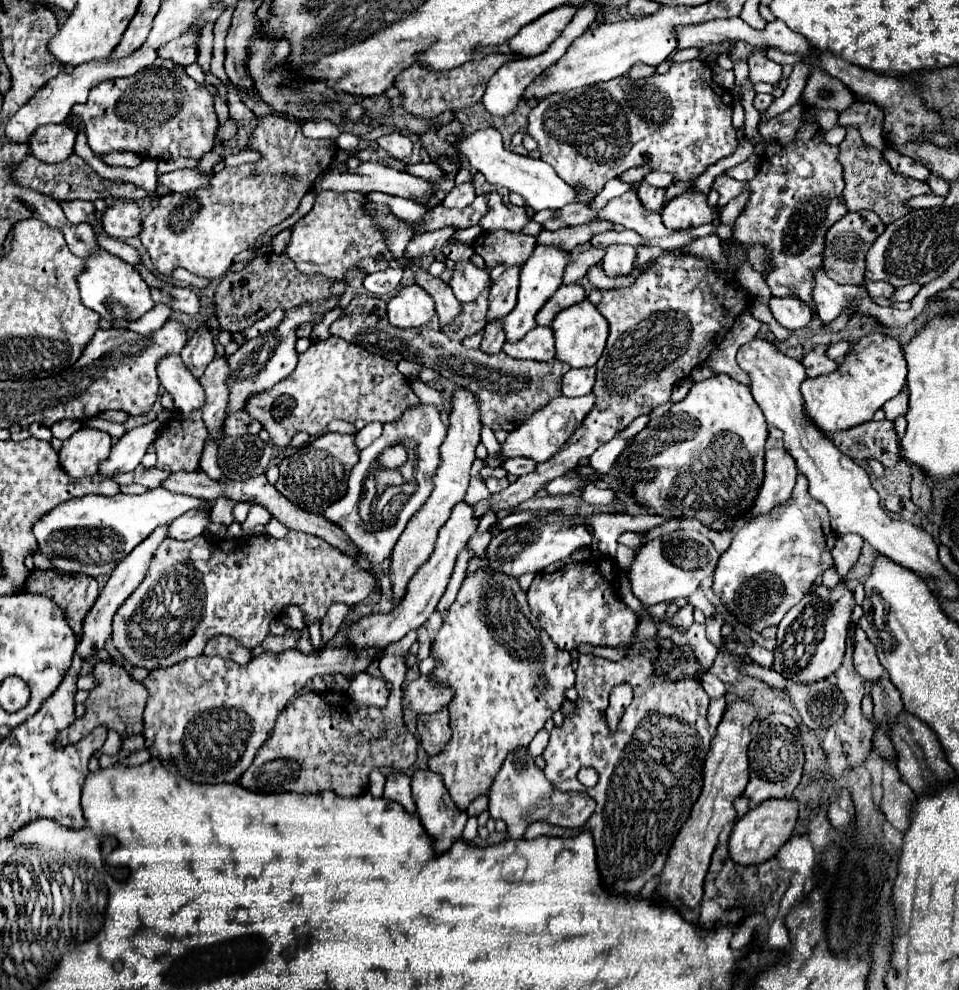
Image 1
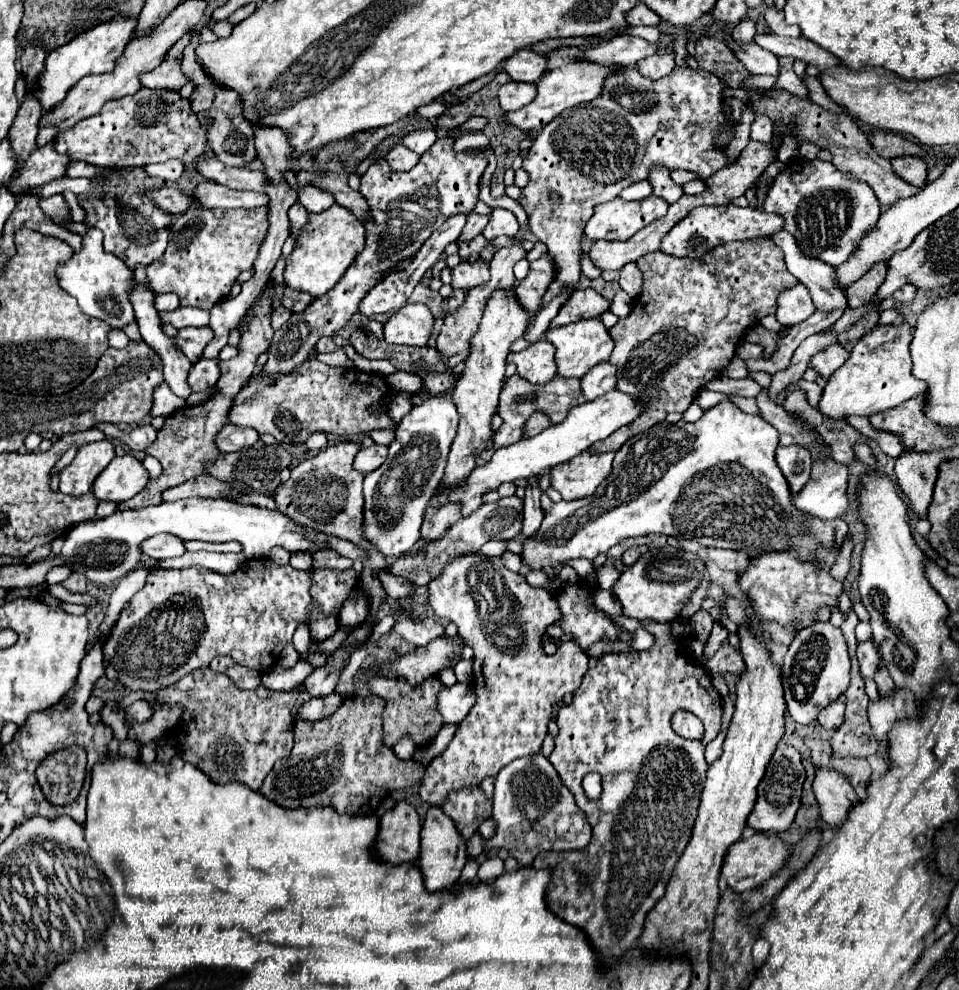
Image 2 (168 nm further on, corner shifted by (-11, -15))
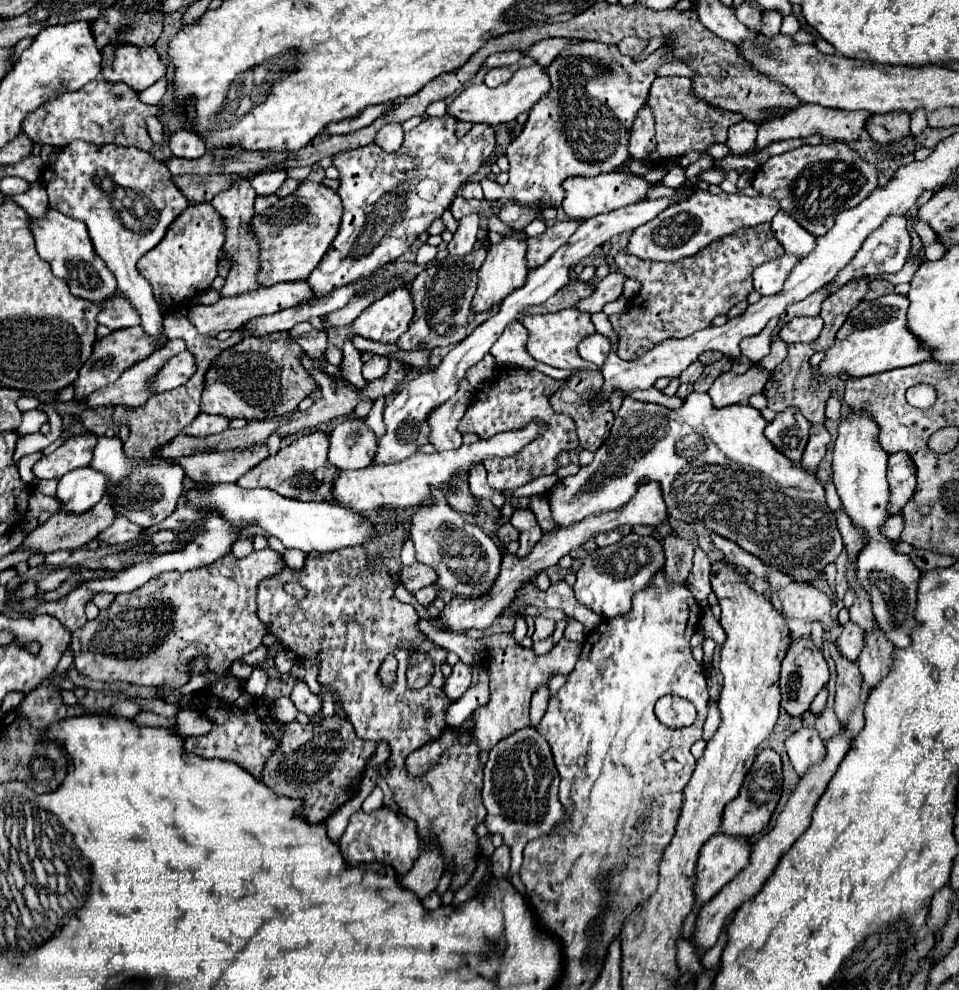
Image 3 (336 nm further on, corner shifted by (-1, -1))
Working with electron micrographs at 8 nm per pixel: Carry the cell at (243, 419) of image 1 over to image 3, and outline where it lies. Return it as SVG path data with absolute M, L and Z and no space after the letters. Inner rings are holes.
M200 413L188 427L186 427L186 435L192 437L208 437L208 435L218 435L222 431L226 431L230 425L230 419L220 417L220 415L206 415Z

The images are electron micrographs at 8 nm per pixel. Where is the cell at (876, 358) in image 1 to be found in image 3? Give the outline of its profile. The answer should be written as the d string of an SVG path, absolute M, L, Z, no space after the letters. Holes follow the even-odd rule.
M896 293L862 301L856 309L850 311L850 317L836 333L836 341L826 351L826 357L816 373L824 379L840 379L840 375L868 377L928 361L930 353L922 353L922 349L918 349L918 341L906 333L906 309L906 297Z

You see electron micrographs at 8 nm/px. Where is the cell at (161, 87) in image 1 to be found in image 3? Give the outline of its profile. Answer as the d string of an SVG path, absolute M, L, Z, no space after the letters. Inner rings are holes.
M94 79L84 85L78 93L66 93L66 97L60 97L58 101L46 101L46 105L40 105L34 113L30 113L30 117L26 117L22 129L38 145L48 143L54 147L66 147L72 141L82 139L94 145L116 143L124 147L138 147L142 151L150 151L152 139L148 135L146 119L160 115L160 105L142 103L138 93L128 85Z

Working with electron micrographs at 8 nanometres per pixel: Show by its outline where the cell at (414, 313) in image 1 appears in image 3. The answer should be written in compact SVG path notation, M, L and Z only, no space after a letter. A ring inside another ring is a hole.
M406 287L386 293L382 299L366 307L352 323L354 335L376 339L382 343L396 343L406 333L414 317L414 303Z

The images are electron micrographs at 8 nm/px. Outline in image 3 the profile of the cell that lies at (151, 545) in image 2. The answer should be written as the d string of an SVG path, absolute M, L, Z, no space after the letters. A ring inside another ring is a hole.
M118 517L110 525L110 529L106 529L98 535L98 541L100 543L126 543L126 541L138 539L142 533L144 533L144 527L140 527L132 521L126 521L126 517Z

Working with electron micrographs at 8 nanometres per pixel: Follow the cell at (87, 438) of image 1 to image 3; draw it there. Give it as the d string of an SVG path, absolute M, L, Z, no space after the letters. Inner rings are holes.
M80 433L78 437L70 437L62 447L42 457L34 465L36 477L38 479L60 479L72 469L86 467L92 461L96 443L98 443L98 437L94 433Z

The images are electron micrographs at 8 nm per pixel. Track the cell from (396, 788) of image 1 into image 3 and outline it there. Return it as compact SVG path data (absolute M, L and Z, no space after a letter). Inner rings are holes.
M380 807L374 813L364 813L358 811L350 817L350 823L344 831L344 835L338 841L342 855L346 857L346 861L350 865L356 863L370 863L370 861L378 861L378 863L386 863L392 865L398 873L398 877L402 877L414 863L414 859L418 857L418 849L420 849L420 837L418 837L418 829L416 823L406 817L400 811L392 811L388 807Z

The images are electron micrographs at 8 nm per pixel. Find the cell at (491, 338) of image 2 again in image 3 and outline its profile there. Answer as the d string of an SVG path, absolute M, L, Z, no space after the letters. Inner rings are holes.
M504 237L504 241L500 245L490 245L486 261L478 271L478 289L472 299L474 313L482 313L482 311L490 311L490 309L498 307L510 293L514 293L526 285L528 269L526 269L524 255L526 255L526 241L524 239Z

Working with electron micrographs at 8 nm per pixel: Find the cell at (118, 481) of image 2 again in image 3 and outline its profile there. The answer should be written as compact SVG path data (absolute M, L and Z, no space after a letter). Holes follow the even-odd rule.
M80 467L60 479L56 497L64 503L66 511L84 513L94 507L106 493L108 477L92 467Z

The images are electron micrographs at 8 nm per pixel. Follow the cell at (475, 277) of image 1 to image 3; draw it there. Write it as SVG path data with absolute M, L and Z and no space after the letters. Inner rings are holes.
M466 215L460 221L458 231L454 233L454 239L448 243L448 253L452 257L466 257L474 251L476 245L476 233L478 233L478 217Z

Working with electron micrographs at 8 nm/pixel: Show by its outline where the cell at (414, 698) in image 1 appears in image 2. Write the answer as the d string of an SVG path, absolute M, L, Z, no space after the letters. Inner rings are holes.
M456 683L452 687L444 687L438 695L438 711L444 717L444 723L460 723L468 711L474 707L476 695L470 683Z

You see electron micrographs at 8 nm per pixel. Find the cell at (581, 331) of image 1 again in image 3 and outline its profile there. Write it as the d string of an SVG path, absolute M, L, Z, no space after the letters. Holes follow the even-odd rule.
M564 309L558 313L544 313L544 315L526 315L522 319L522 325L528 329L530 333L530 341L526 343L528 353L546 365L552 367L560 367L560 369L582 369L582 367L590 367L590 369L598 369L596 365L586 365L586 361L582 361L582 357L578 357L578 343L588 337L594 335L594 323L590 319L590 313L582 313L578 309Z

